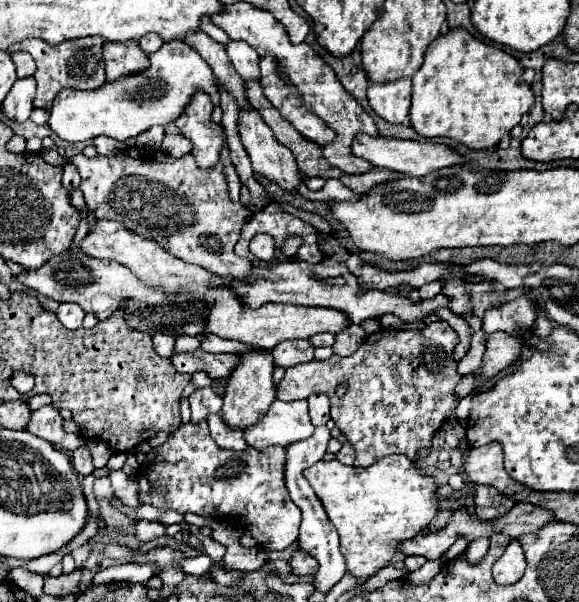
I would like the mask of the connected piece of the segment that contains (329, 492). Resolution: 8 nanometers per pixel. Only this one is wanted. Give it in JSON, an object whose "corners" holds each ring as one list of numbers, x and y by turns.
{"corners":[[401,454,385,456,367,468,321,460,305,470,305,478,323,502,331,524,339,530,347,568,357,578,373,576,385,568,397,552,397,544,425,530,437,514,435,480,423,476,417,464]]}

